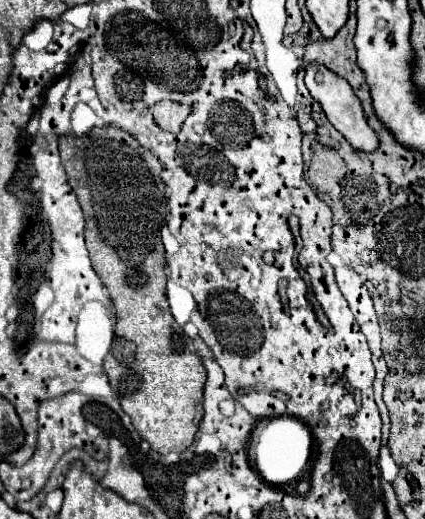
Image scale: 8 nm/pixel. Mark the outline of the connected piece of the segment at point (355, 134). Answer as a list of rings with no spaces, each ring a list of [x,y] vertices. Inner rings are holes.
[[[307,64],[305,66],[305,86],[311,92],[311,96],[321,104],[327,120],[349,140],[349,144],[355,150],[365,150],[371,152],[377,148],[377,134],[369,128],[365,116],[363,116],[363,108],[359,98],[353,94],[351,86],[347,84],[345,78],[339,78],[335,72],[331,72],[329,68],[323,68],[323,64]]]

